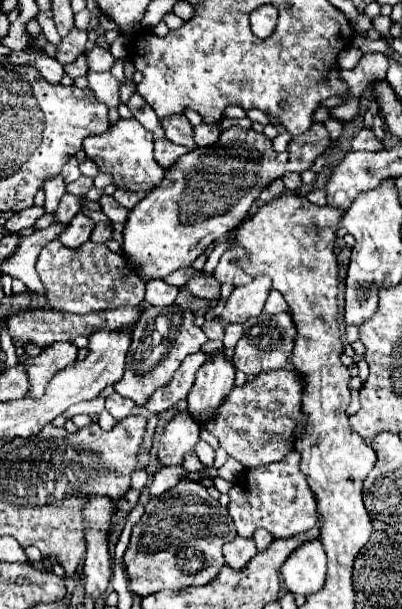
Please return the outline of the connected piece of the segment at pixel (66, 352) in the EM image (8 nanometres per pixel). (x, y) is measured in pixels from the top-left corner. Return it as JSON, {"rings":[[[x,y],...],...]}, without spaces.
{"rings":[[[55,342],[43,348],[43,354],[35,358],[25,358],[23,364],[27,366],[27,376],[31,378],[31,390],[25,394],[27,398],[41,398],[47,382],[65,366],[77,360],[77,346],[71,342]]]}

